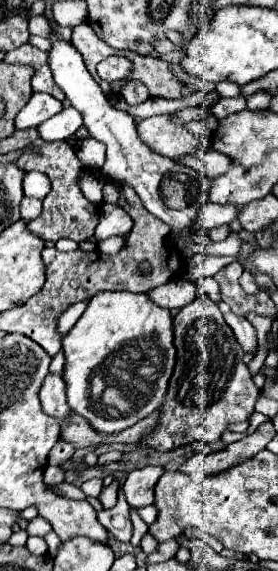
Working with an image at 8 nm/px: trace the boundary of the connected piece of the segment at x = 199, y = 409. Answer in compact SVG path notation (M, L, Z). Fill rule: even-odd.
M198 293L196 299L188 305L184 305L180 309L180 313L174 317L174 345L178 351L176 367L174 367L170 385L168 385L166 403L162 405L160 425L154 429L154 433L150 433L148 437L142 439L144 443L152 445L160 453L172 451L176 447L182 447L182 445L188 445L194 441L206 441L206 443L218 441L230 423L246 421L252 415L254 403L256 403L258 391L260 391L254 385L246 363L242 361L244 351L242 351L240 343L234 339L234 333L226 325L218 305L212 303L204 293Z

